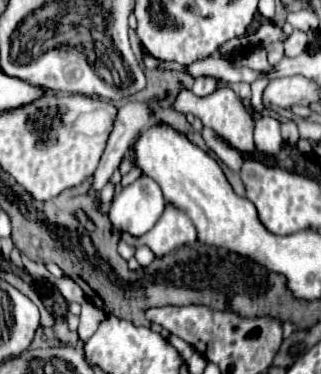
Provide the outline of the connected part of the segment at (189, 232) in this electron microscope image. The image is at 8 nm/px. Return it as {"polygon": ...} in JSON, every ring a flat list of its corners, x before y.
{"polygon":[[166,204,162,218,156,222,156,226,150,232,146,232,142,238,130,238,130,234,124,234,124,240,134,246,144,244,156,256,164,256,178,246,194,244,198,236,196,236,196,226,192,218,184,210,172,204]]}

